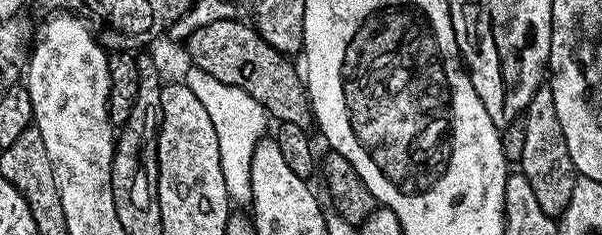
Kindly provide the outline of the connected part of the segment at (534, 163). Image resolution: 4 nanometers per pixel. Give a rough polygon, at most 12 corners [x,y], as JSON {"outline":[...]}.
{"outline":[[550,84],[521,117],[521,171],[559,219],[577,174]]}

